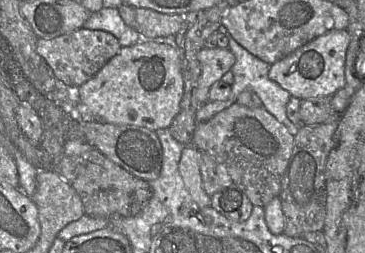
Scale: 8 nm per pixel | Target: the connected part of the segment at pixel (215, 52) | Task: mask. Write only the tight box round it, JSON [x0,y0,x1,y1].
[196,47,235,105]

